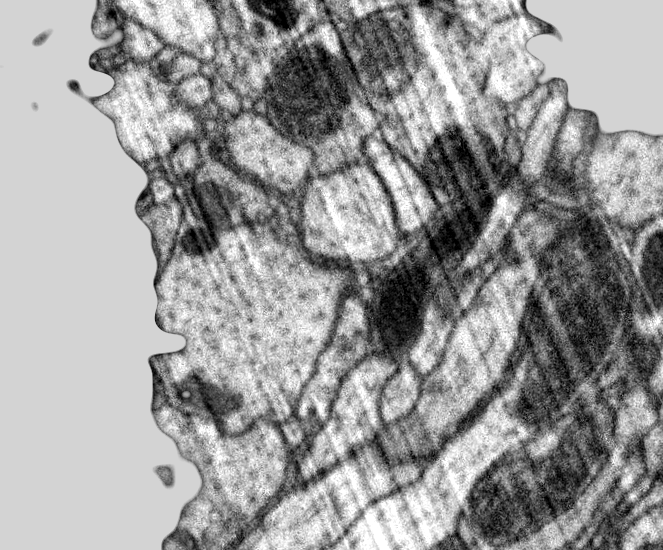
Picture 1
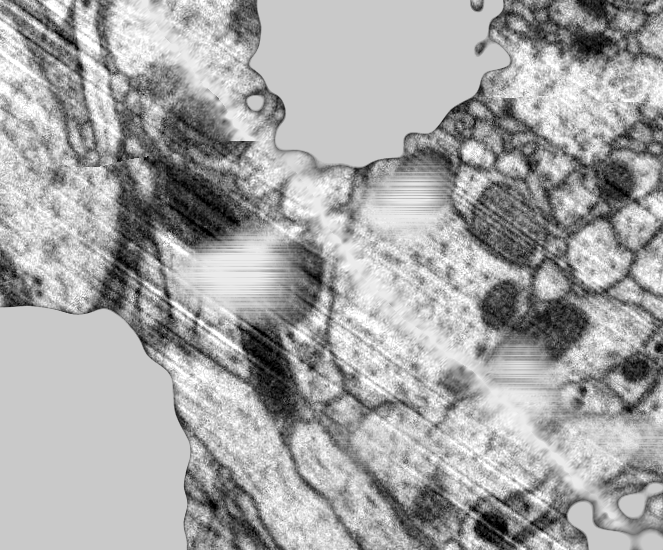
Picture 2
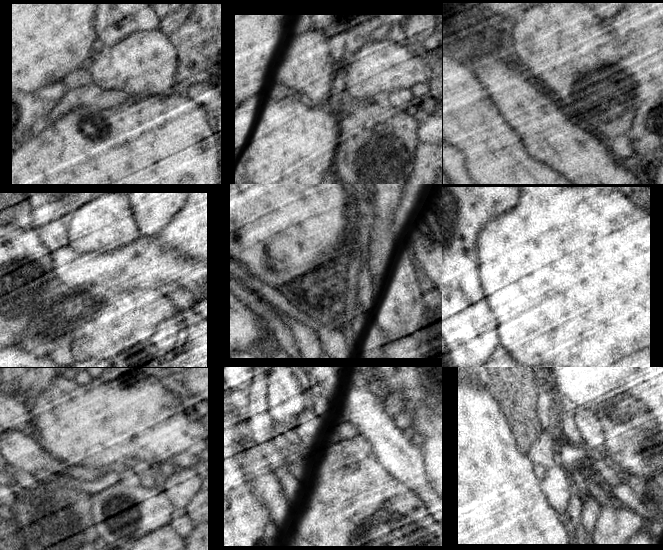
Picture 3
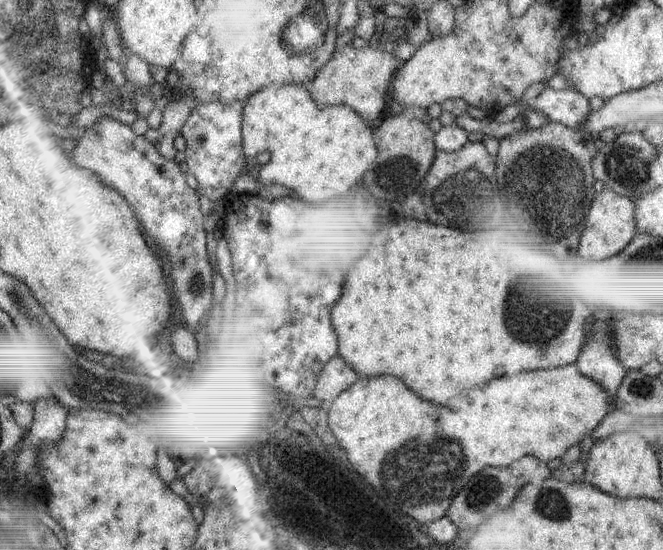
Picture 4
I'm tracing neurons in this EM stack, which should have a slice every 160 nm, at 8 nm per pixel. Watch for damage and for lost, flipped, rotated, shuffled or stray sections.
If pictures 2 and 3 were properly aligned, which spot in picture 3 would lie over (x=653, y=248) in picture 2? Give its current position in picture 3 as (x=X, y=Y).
(x=156, y=229)

